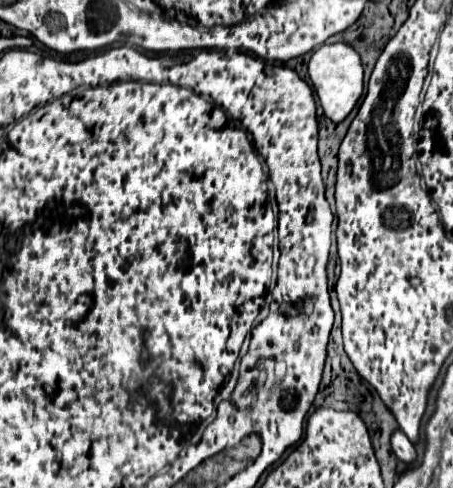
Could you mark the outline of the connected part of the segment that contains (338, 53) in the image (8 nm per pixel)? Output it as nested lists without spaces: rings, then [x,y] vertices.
[[[346,43],[322,45],[312,53],[308,73],[312,79],[312,87],[324,107],[324,115],[334,123],[344,121],[364,91],[364,69],[360,63],[360,55]]]

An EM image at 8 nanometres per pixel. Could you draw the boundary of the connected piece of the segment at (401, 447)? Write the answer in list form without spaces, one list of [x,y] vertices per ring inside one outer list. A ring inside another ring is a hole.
[[[396,431],[396,433],[392,435],[392,449],[394,449],[396,457],[398,457],[400,461],[408,463],[408,465],[416,461],[416,449],[414,449],[414,445],[410,443],[410,439],[408,439],[402,431]]]

